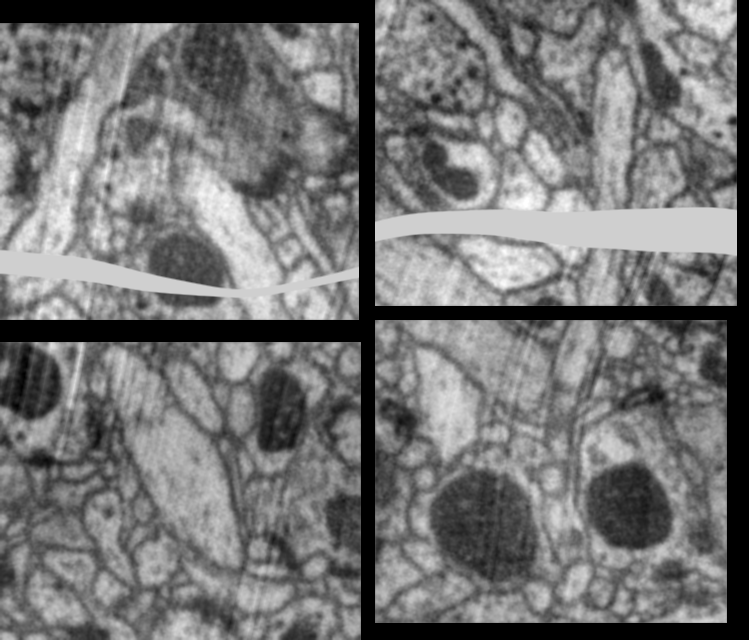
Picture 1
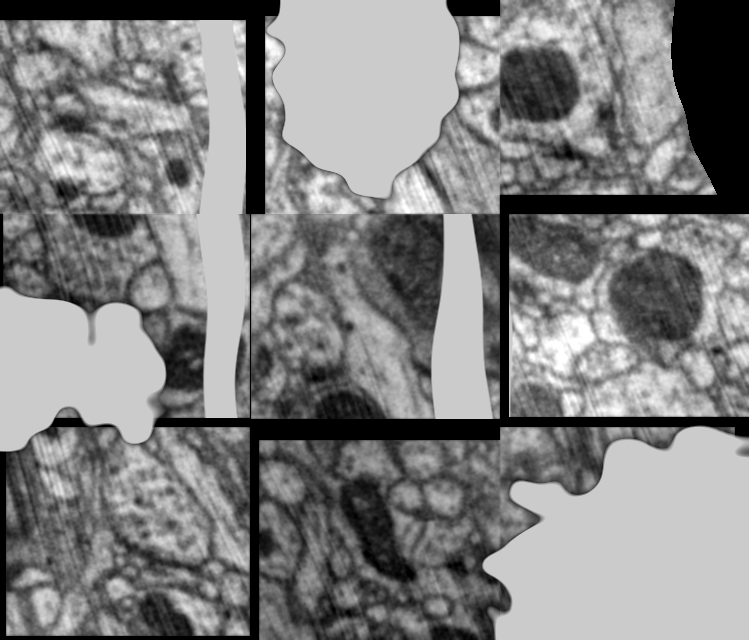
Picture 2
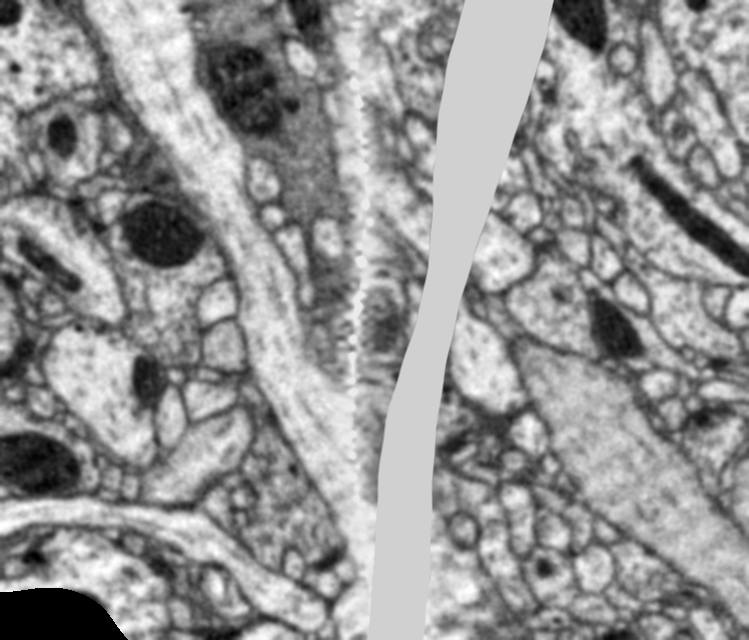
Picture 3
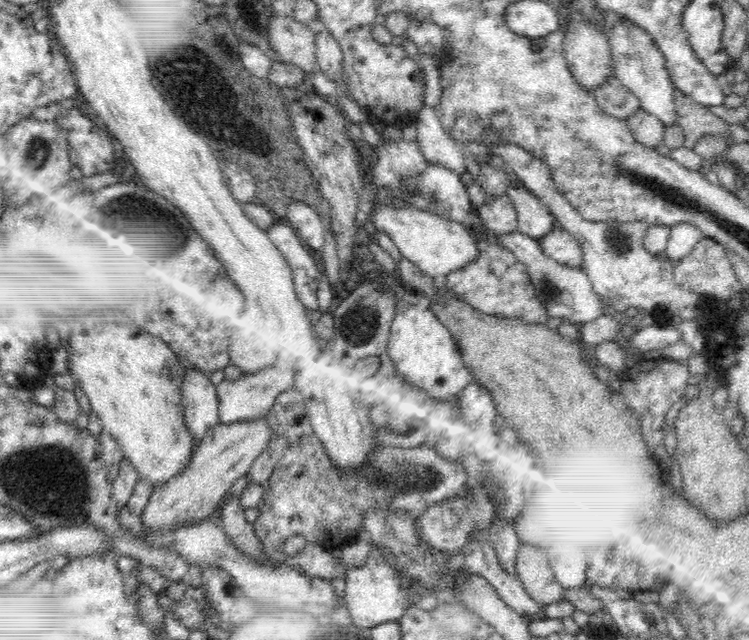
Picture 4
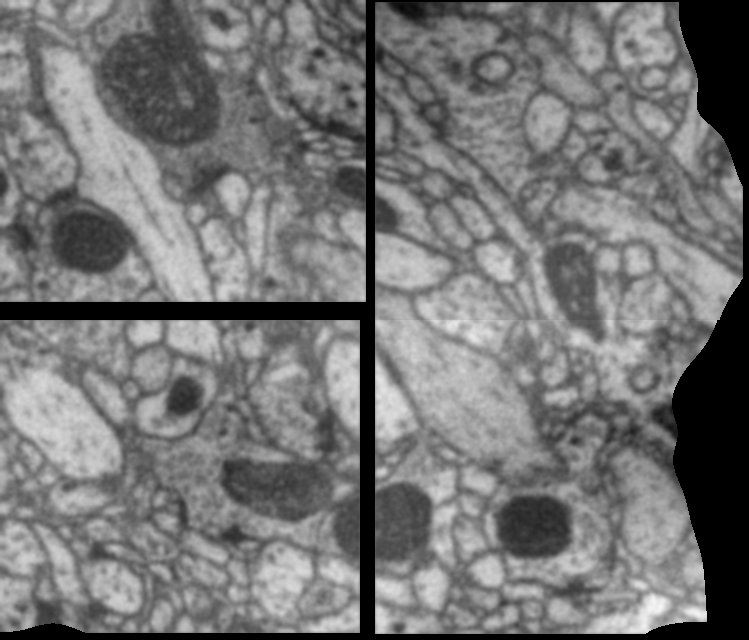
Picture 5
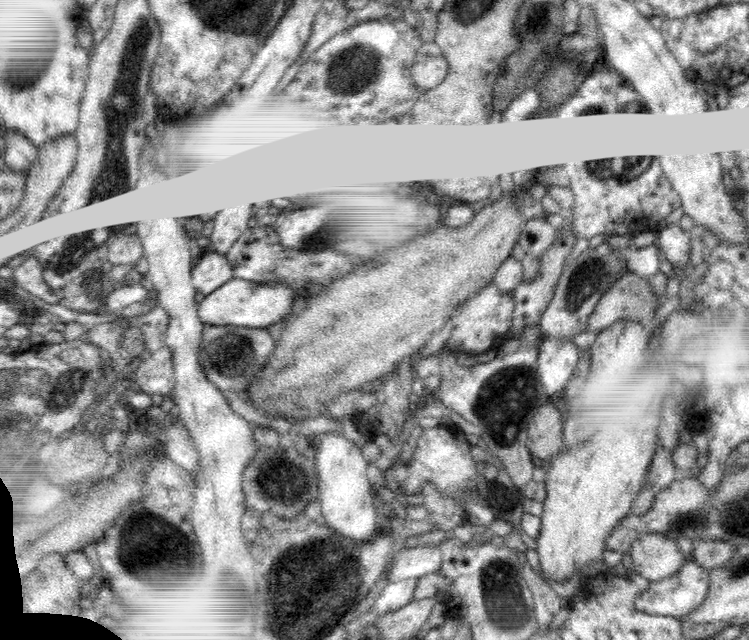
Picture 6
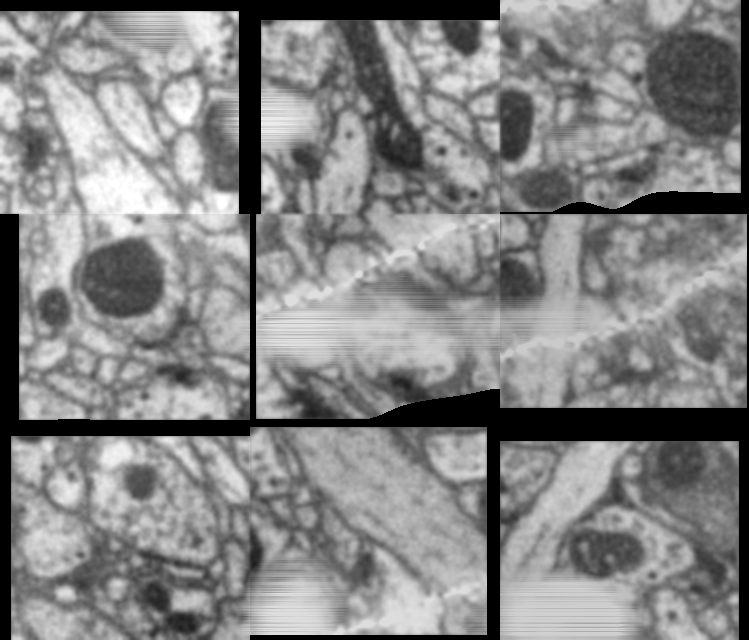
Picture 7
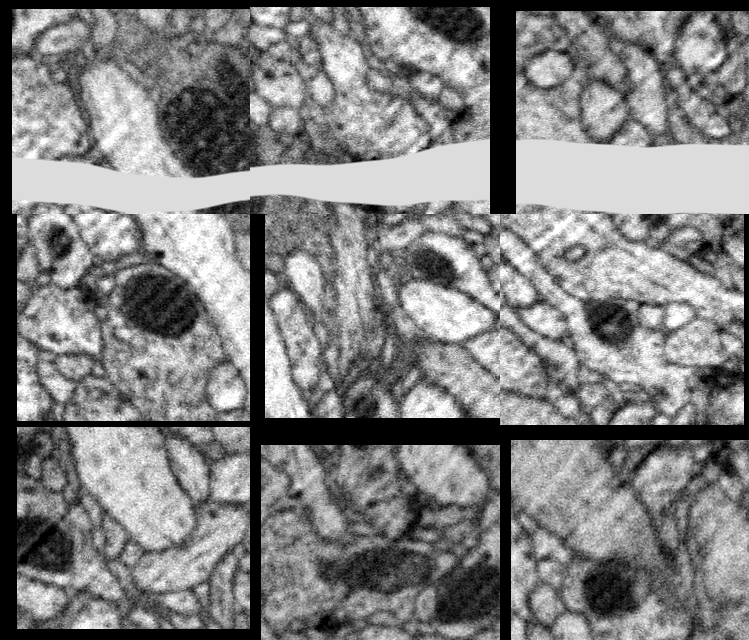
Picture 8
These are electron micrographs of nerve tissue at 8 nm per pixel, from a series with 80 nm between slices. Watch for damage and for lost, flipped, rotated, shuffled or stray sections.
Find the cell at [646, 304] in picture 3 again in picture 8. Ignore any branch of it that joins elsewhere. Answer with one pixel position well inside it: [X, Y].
[540, 317]

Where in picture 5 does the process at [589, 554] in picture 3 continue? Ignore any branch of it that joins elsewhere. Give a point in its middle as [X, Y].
[487, 571]

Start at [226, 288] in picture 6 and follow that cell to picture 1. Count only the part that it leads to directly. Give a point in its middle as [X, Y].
[506, 268]

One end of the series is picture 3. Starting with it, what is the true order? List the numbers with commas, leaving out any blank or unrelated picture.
3, 4, 8, 5, 2, 1, 7, 6

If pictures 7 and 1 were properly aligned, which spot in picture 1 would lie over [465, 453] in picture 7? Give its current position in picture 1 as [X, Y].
[517, 264]

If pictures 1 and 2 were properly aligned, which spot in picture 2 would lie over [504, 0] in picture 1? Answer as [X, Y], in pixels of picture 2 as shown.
[238, 466]

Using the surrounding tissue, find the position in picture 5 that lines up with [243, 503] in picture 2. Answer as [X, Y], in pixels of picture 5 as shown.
[437, 102]

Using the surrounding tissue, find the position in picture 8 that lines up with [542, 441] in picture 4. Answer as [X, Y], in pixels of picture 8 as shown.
[560, 534]

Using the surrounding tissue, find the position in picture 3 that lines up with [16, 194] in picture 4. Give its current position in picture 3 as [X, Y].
[23, 183]

